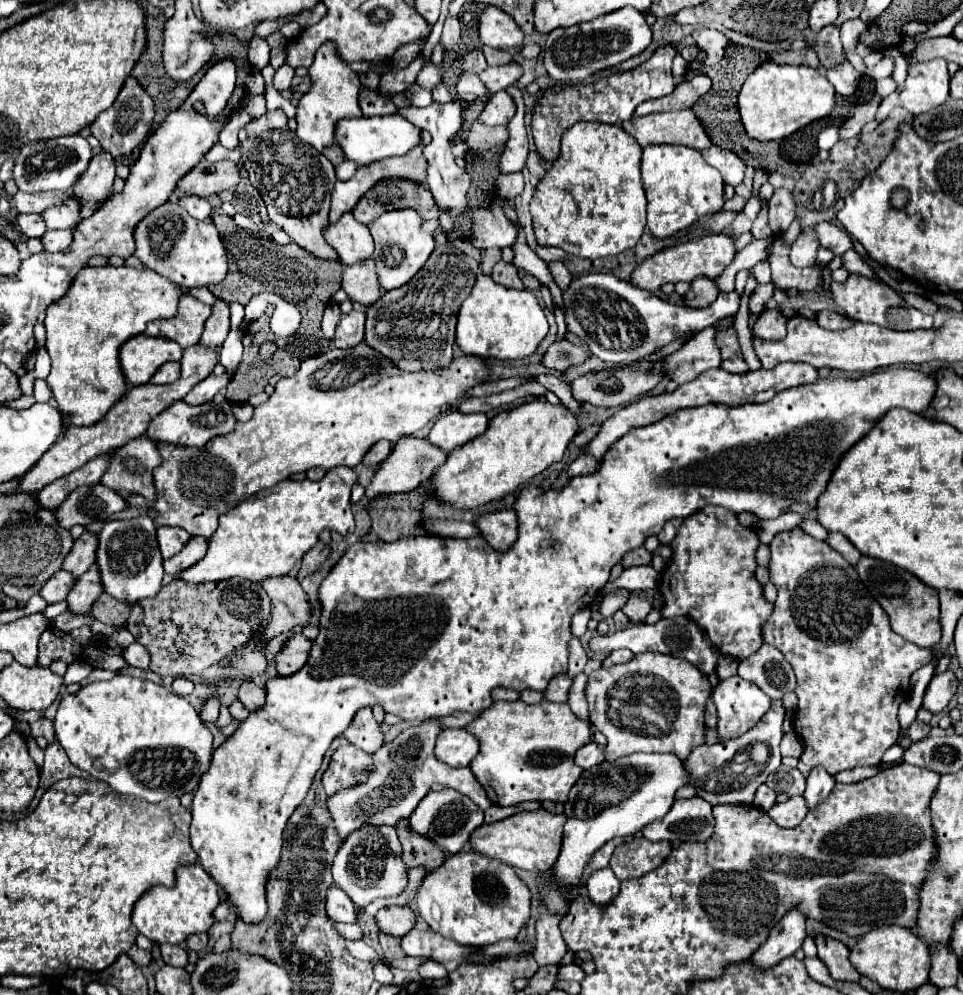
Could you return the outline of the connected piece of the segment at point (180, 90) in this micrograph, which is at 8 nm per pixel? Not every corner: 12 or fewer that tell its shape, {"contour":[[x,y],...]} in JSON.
{"contour":[[149,3],[147,51],[133,77],[155,103],[155,123],[179,109],[191,85],[163,69],[161,11]]}

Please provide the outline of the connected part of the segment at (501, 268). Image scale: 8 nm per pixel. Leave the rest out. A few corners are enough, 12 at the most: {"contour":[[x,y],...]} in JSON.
{"contour":[[507,261],[493,267],[491,277],[511,289],[523,289],[517,267]]}

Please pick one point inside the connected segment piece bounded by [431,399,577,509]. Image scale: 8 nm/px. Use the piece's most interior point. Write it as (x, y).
(520, 443)

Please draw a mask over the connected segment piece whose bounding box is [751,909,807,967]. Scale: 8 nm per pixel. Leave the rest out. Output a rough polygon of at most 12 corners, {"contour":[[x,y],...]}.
{"contour":[[789,909],[755,951],[757,967],[773,967],[807,937],[801,909]]}

